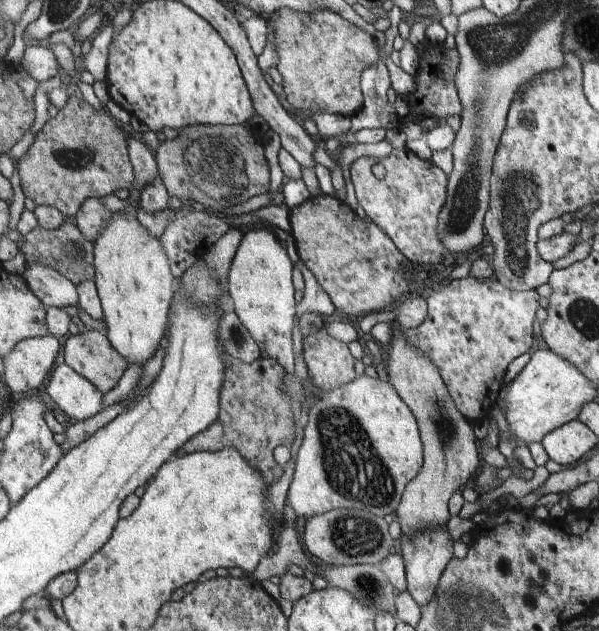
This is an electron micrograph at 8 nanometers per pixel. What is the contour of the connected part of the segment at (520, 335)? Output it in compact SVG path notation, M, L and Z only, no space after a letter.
M467 275L434 290L427 299L429 312L426 321L420 327L402 330L406 341L411 346L416 345L418 351L421 350L435 363L459 412L471 423L480 423L499 397L498 389L502 385L506 365L532 347L532 323L534 311L538 309L538 297L536 290L509 290L497 279L481 280Z

